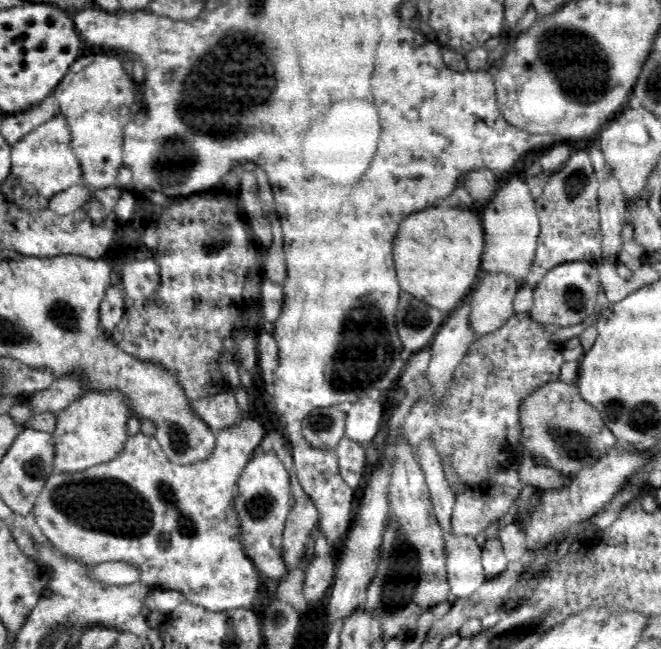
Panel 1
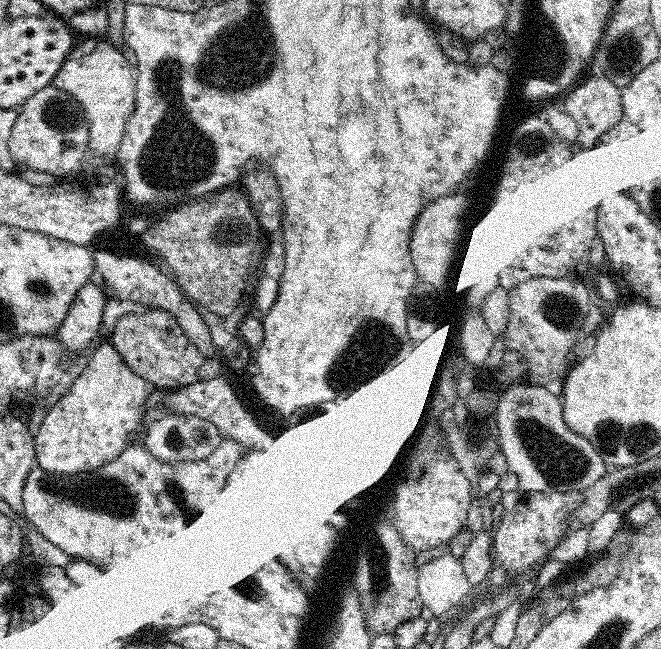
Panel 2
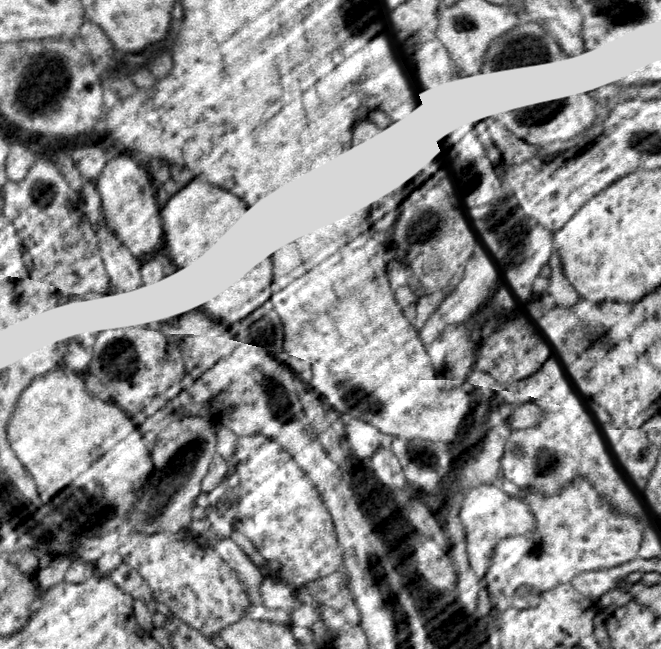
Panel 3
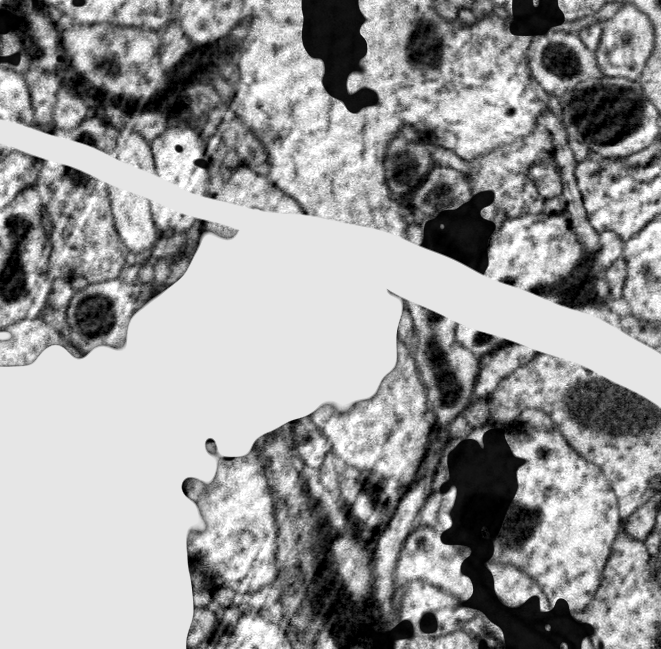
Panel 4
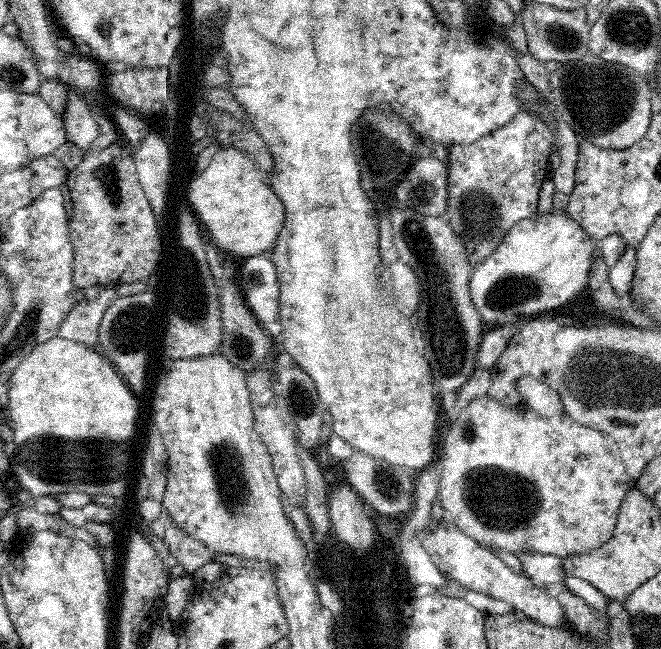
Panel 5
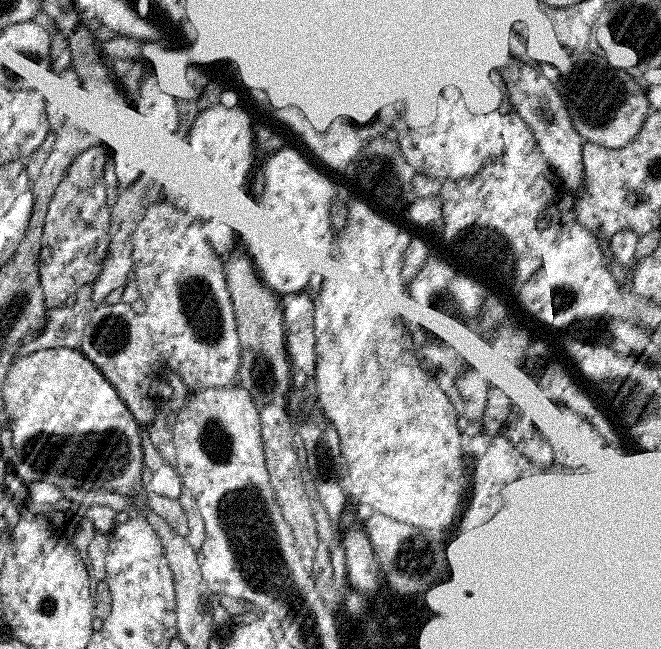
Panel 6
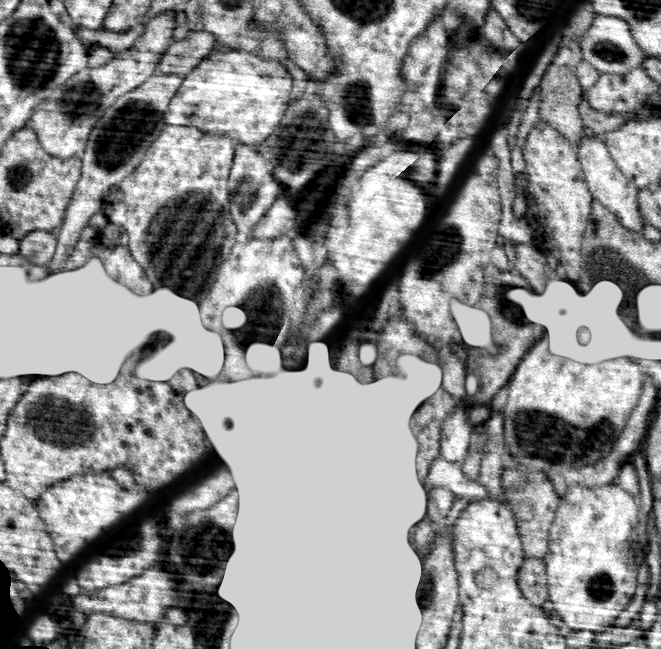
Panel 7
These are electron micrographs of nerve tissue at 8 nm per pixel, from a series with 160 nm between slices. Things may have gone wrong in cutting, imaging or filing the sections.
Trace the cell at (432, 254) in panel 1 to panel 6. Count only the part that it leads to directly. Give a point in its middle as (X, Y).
(294, 211)

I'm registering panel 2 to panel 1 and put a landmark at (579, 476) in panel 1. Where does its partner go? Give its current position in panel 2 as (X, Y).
(572, 488)

